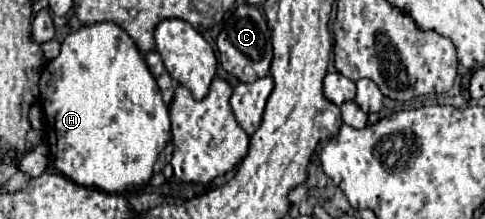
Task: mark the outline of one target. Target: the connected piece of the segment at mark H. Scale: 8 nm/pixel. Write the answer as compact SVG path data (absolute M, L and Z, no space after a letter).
M99 22L71 32L61 44L61 54L43 68L39 88L57 172L81 186L113 194L151 180L159 144L171 138L169 110L143 54L121 26Z

